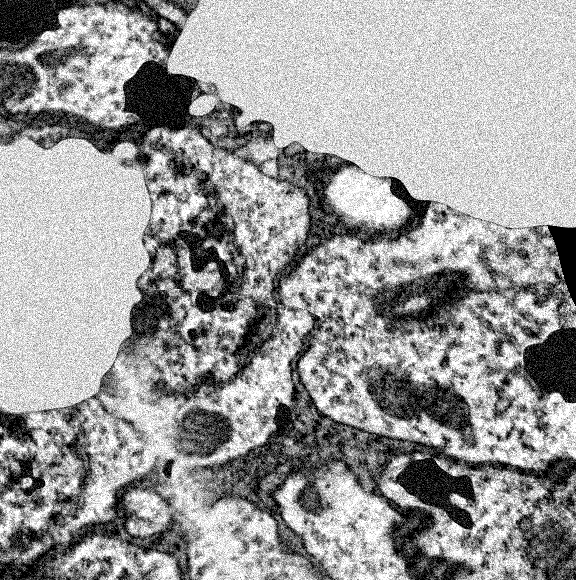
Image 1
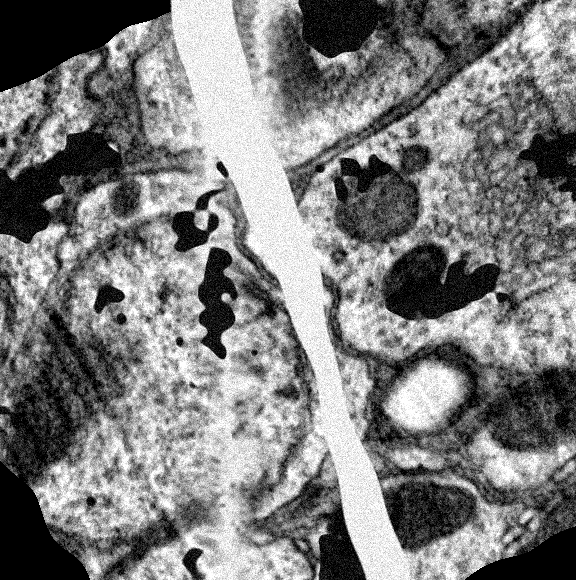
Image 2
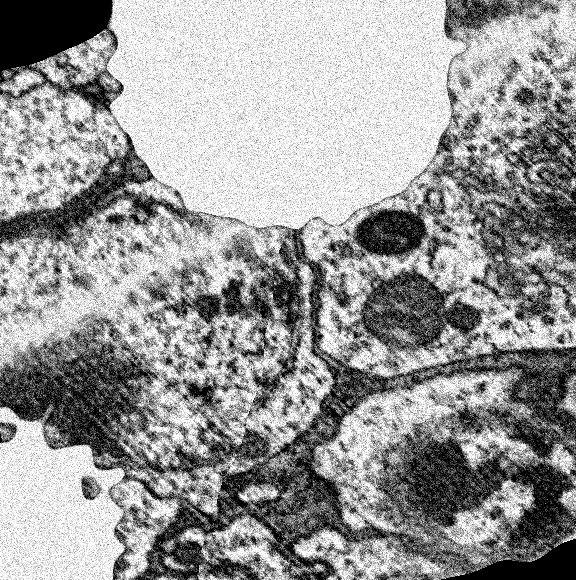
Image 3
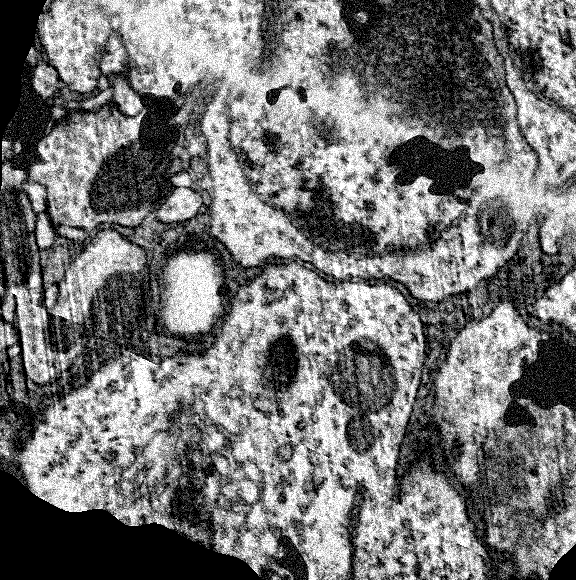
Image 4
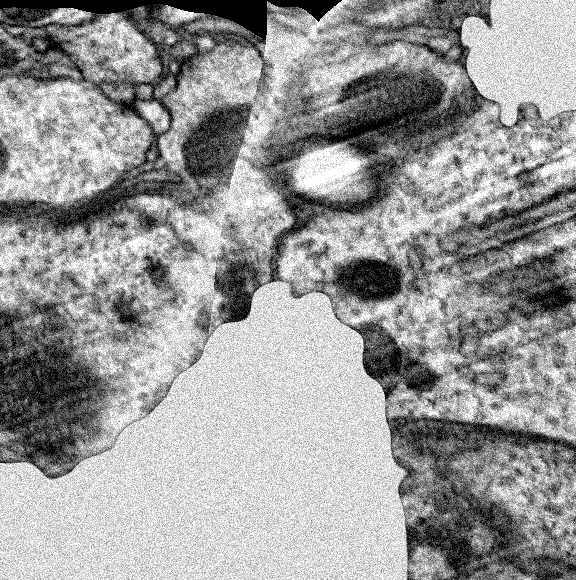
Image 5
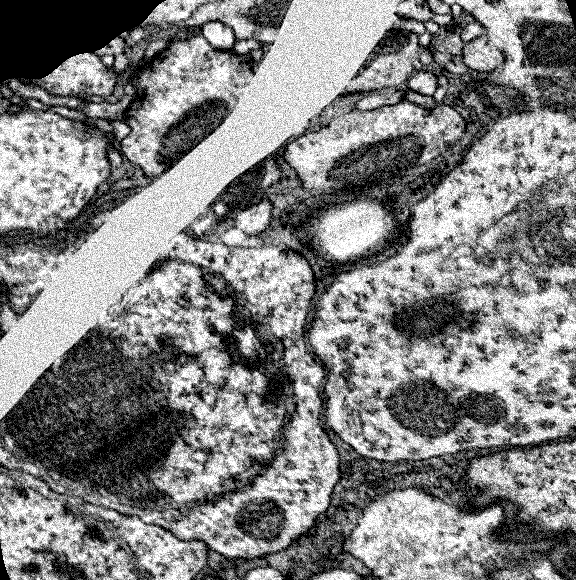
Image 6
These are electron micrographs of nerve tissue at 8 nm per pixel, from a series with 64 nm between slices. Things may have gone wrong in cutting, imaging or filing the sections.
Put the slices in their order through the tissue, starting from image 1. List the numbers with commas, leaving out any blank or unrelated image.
1, 6, 4, 5, 3, 2

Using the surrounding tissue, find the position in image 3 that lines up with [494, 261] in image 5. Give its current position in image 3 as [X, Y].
[512, 185]

